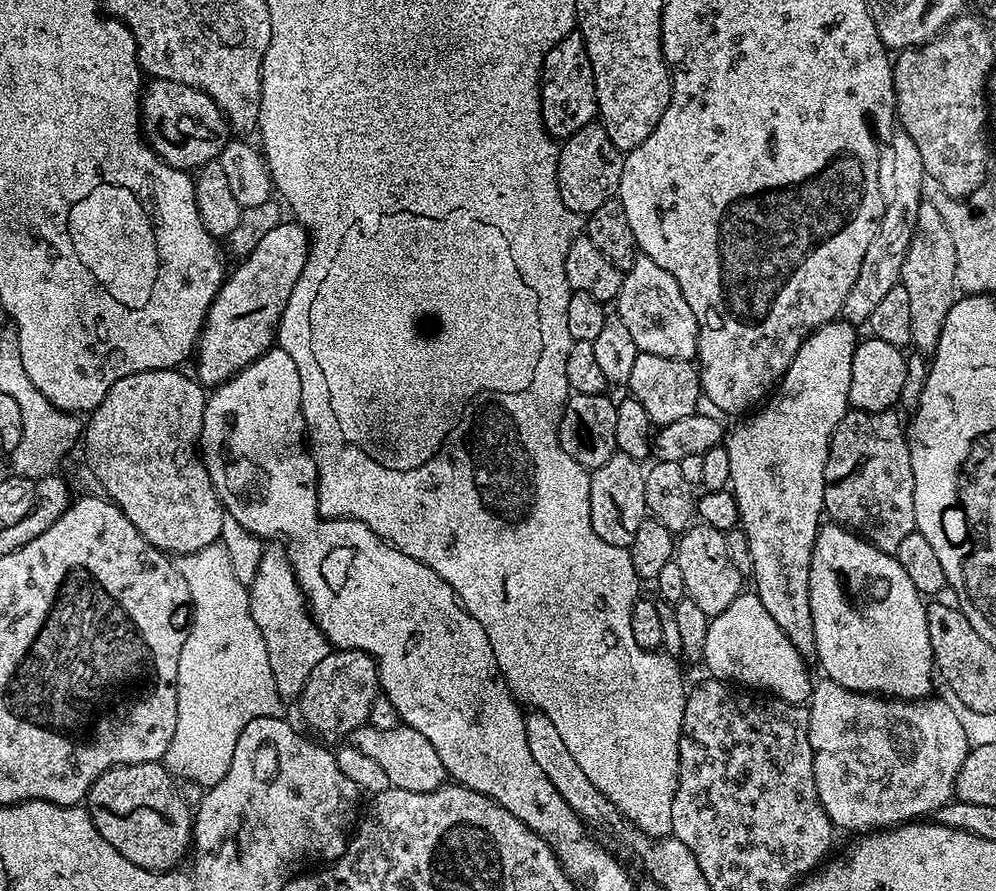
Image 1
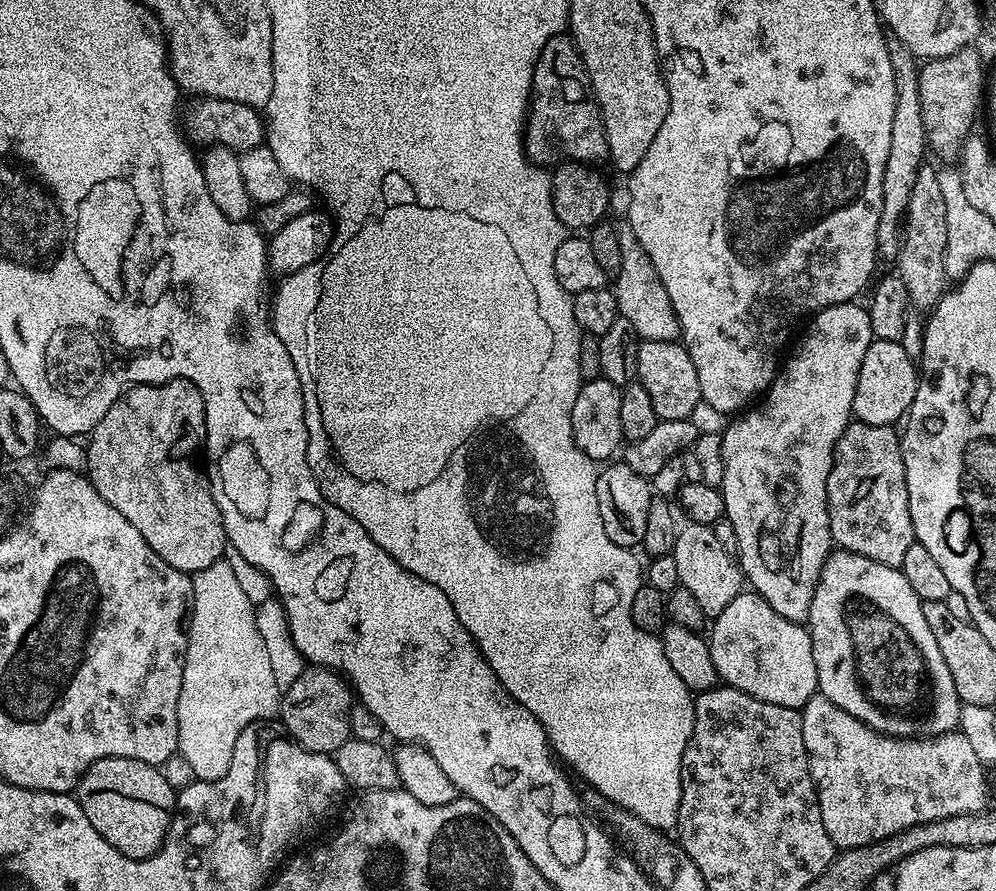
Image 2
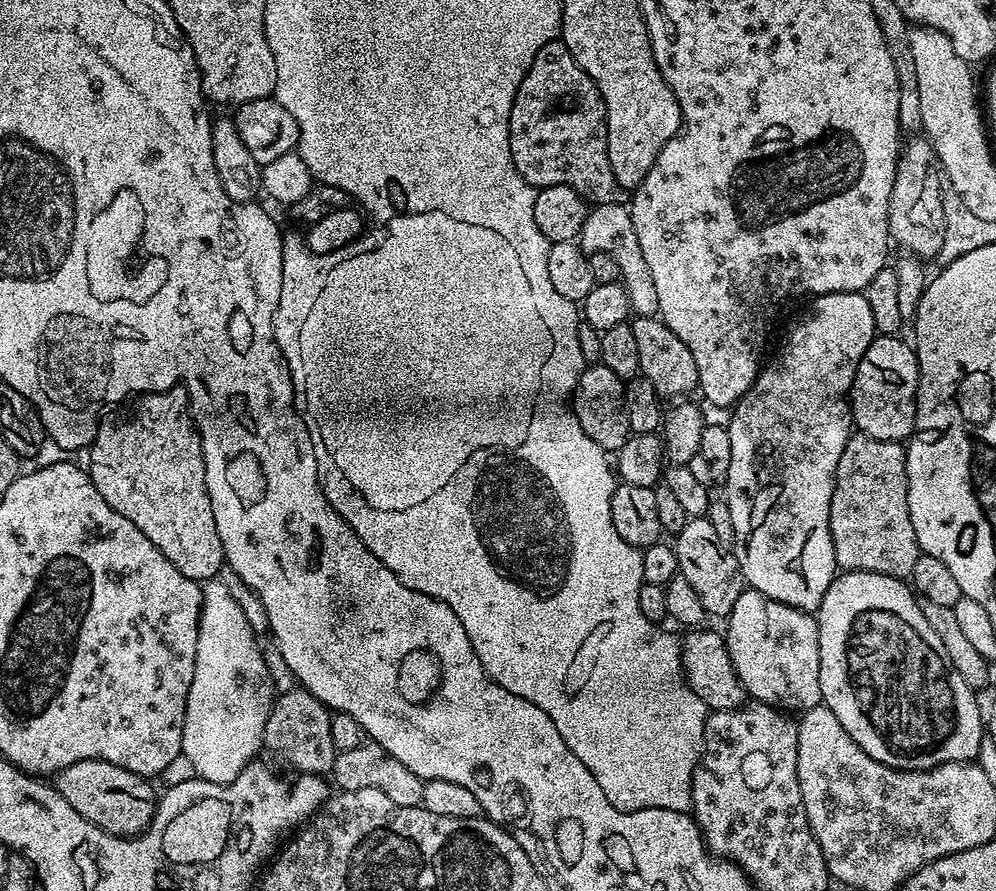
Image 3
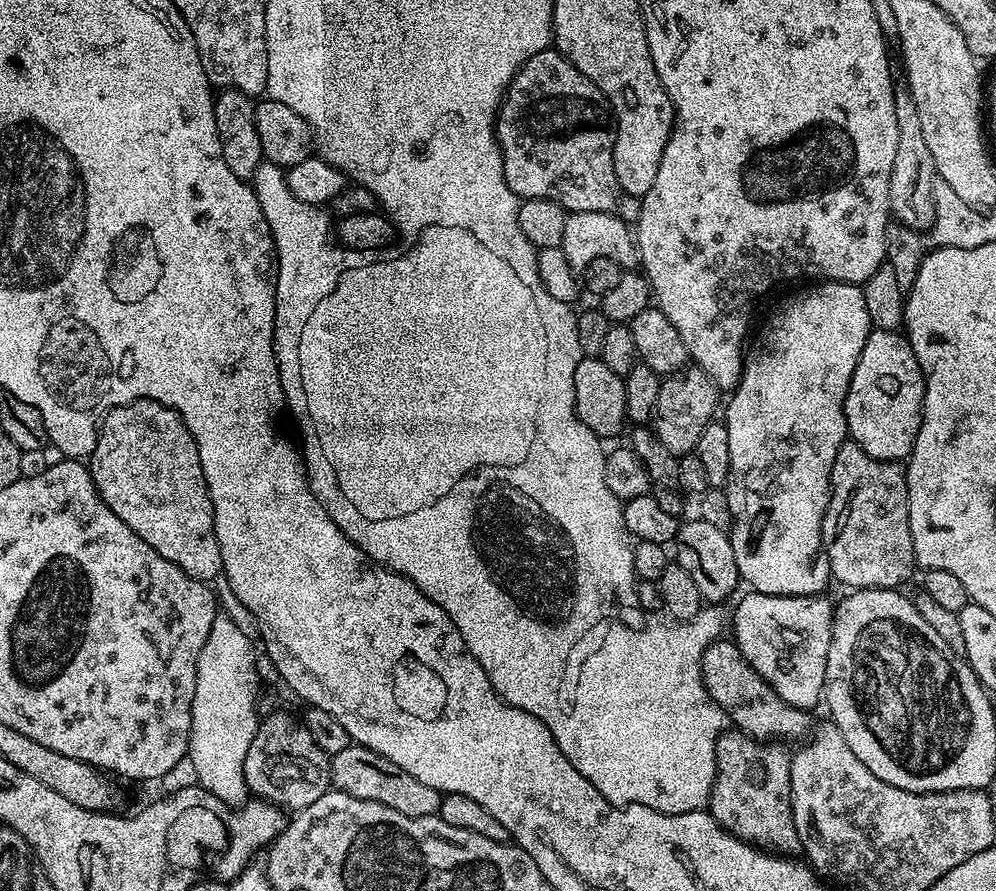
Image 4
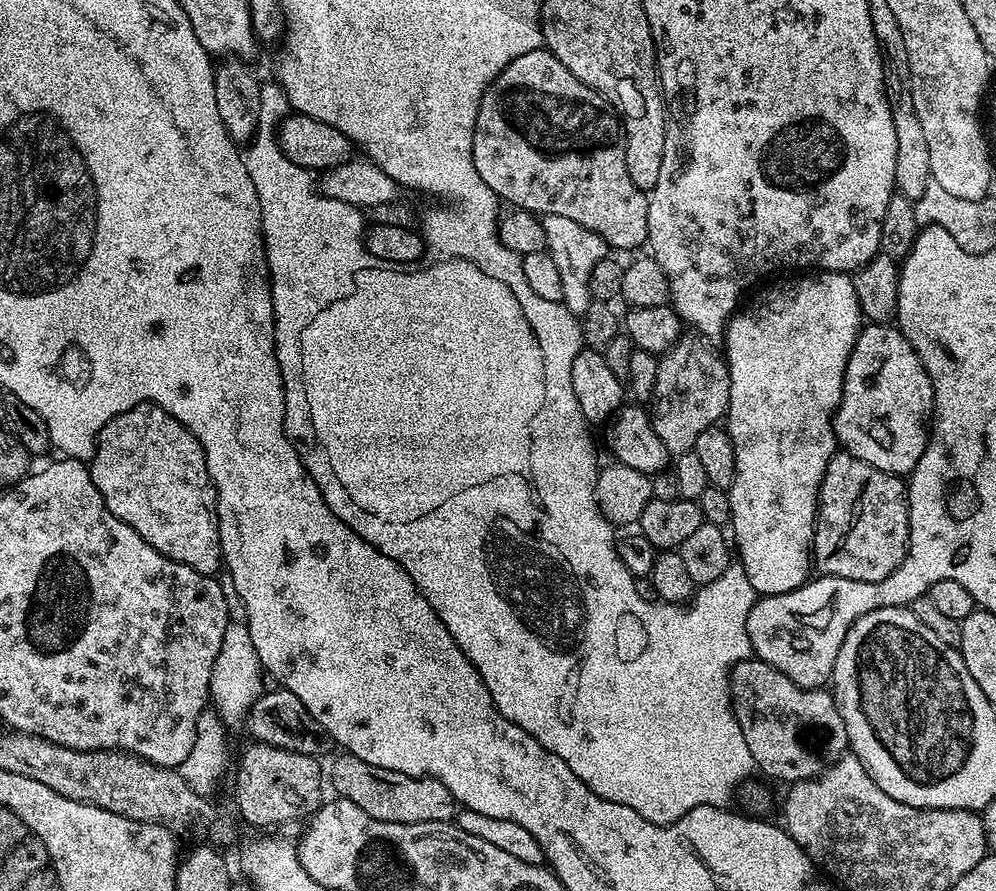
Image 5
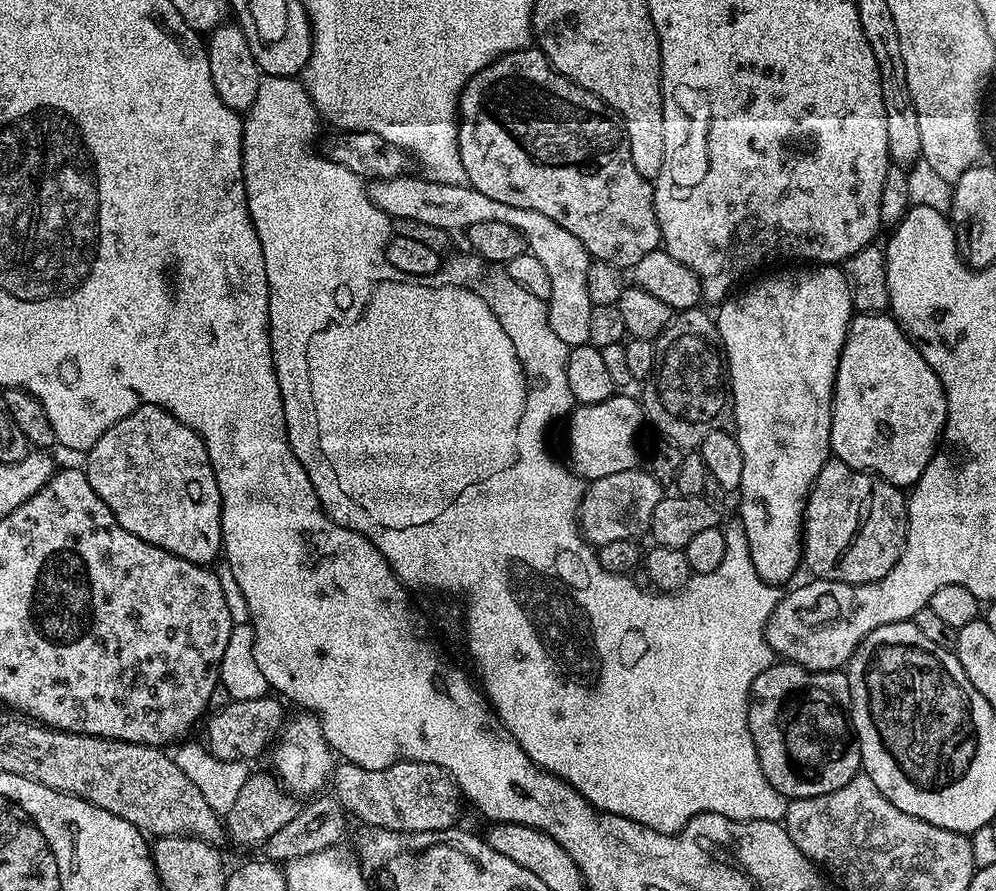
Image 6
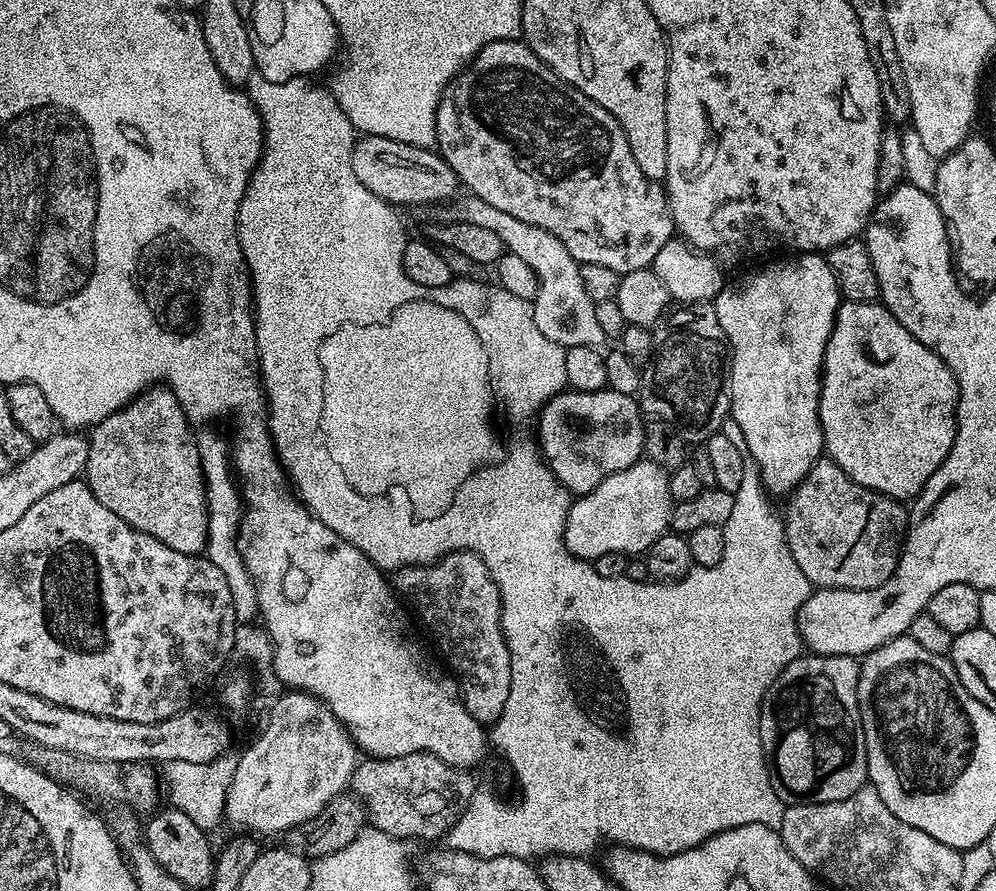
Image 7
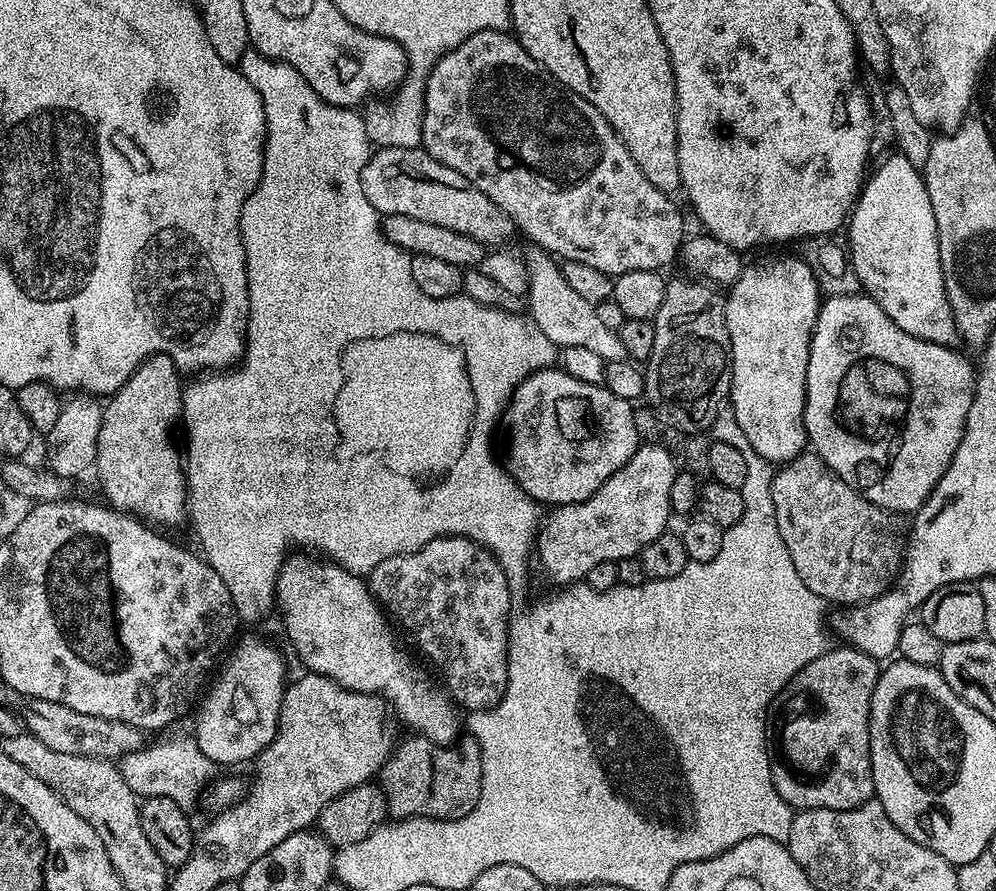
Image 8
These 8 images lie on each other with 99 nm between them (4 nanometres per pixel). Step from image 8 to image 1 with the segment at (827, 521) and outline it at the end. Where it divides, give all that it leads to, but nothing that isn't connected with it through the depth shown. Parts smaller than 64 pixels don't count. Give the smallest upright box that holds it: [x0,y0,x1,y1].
[824,410,916,553]

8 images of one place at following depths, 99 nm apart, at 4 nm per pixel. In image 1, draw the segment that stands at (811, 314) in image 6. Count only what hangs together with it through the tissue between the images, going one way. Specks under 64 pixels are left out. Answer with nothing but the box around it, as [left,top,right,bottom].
[726,318,858,662]

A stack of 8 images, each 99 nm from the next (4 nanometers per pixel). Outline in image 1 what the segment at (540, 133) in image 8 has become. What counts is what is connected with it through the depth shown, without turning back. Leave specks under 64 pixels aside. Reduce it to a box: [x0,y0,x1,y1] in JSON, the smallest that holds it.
[540,30,597,138]

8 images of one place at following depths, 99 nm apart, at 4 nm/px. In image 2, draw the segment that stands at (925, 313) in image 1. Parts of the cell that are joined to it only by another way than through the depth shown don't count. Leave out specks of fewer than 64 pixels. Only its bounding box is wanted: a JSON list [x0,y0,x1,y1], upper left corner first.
[898,166,946,310]

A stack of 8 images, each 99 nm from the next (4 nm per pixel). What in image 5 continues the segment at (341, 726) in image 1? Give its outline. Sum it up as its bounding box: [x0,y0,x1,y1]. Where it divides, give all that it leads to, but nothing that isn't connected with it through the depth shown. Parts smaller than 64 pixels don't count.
[236,742,321,828]

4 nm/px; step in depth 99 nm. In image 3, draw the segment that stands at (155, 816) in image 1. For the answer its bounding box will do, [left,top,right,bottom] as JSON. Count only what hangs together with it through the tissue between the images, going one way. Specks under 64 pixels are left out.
[54,760,158,838]

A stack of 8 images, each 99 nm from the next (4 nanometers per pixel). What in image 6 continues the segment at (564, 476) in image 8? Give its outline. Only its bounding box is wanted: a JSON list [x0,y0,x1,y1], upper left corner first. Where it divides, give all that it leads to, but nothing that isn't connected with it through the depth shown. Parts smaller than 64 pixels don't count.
[567,394,646,482]

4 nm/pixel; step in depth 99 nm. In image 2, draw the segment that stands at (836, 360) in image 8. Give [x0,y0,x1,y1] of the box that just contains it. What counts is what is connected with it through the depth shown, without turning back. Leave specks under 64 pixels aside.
[852,339,917,426]

